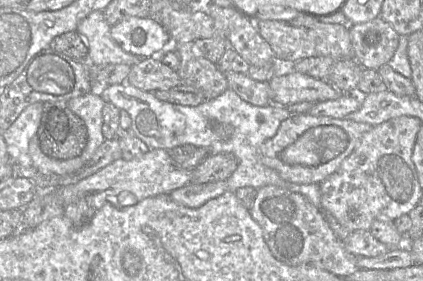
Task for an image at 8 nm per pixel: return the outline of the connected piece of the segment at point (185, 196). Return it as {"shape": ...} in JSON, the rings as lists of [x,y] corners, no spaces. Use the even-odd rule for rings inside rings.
{"shape":[[[226,181],[207,184],[189,182],[182,188],[172,191],[169,196],[178,204],[188,208],[198,208],[211,199],[217,198],[227,191]]]}

